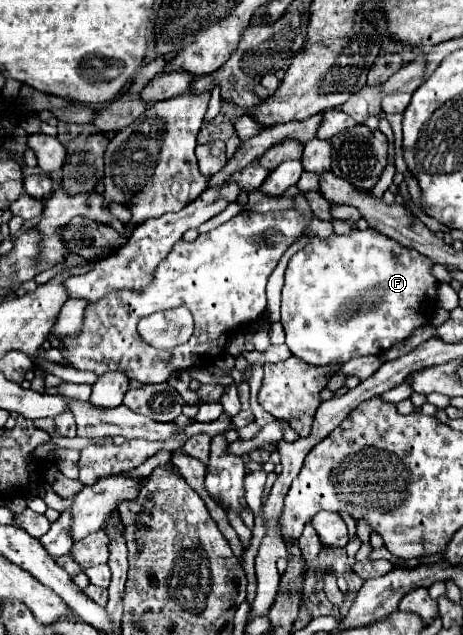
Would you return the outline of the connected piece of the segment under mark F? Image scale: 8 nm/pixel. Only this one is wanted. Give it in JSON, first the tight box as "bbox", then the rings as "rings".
{"bbox":[281,227,439,365],"rings":[[[353,227],[349,233],[345,235],[331,235],[327,239],[321,239],[321,237],[311,237],[311,241],[299,249],[291,259],[289,259],[289,265],[287,265],[287,271],[285,271],[285,285],[283,285],[283,297],[281,297],[281,323],[283,323],[283,329],[285,329],[285,335],[287,335],[287,347],[291,349],[291,353],[311,365],[329,365],[331,361],[339,361],[339,363],[347,363],[349,359],[353,357],[363,357],[363,355],[383,355],[387,349],[391,349],[395,343],[407,339],[417,327],[429,323],[429,319],[413,319],[413,317],[429,317],[435,309],[435,301],[437,301],[437,289],[439,289],[439,281],[433,277],[431,273],[431,267],[433,263],[431,261],[425,261],[423,255],[419,255],[417,251],[409,249],[409,247],[403,247],[399,245],[397,241],[385,237],[383,233],[377,233],[377,231],[371,231],[371,229],[357,229]]]}

